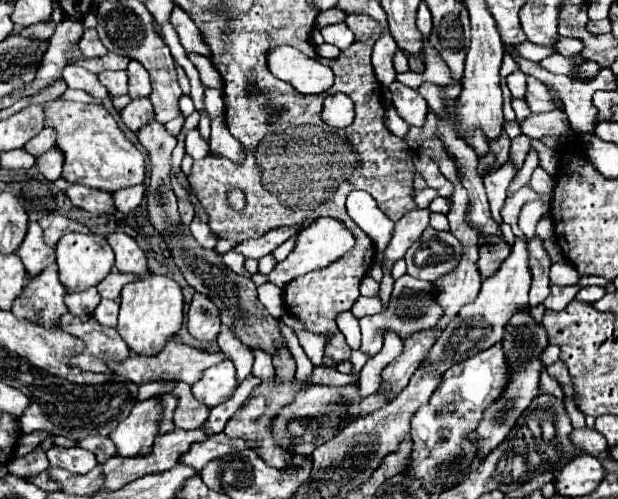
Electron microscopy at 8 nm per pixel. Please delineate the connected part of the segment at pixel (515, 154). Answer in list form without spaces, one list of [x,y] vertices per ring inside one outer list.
[[[519,134],[517,138],[511,140],[511,160],[515,160],[515,164],[521,168],[527,152],[531,148],[531,138],[525,134]]]

